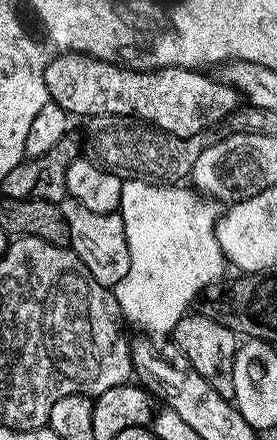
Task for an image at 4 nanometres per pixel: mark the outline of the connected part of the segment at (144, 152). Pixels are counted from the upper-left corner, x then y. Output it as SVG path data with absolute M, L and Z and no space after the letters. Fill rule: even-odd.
M96 114L87 122L90 123L86 126L84 146L85 149L86 146L90 149L88 151L89 157L99 166L104 166L107 170L121 172L123 175L139 174L142 177L139 179L161 180L166 184L174 184L182 180L178 178L185 179L189 175L190 169L196 164L196 160L200 160L200 152L204 152L204 148L208 148L213 142L217 142L220 137L219 131L211 128L191 138L174 138L166 131L158 129L157 126L151 126L148 122L141 122L138 118L129 118L119 114Z

